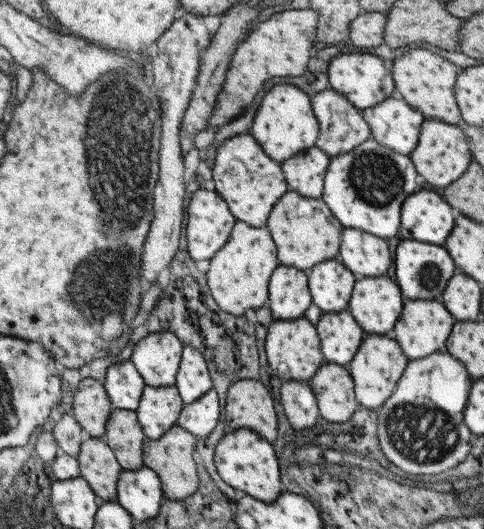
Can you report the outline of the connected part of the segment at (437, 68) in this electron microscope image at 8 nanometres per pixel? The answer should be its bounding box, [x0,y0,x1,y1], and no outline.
[392,48,463,124]

